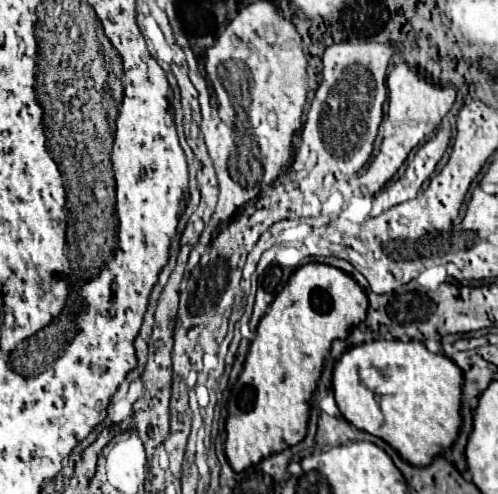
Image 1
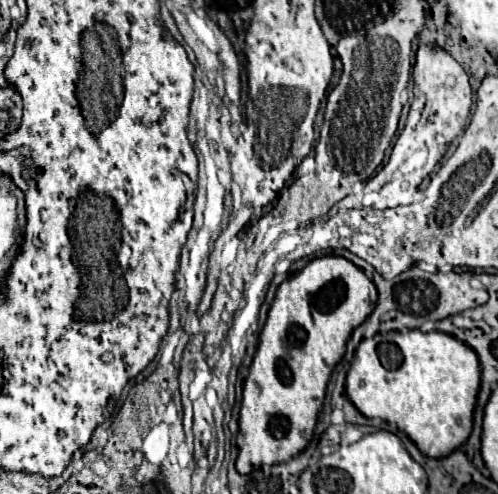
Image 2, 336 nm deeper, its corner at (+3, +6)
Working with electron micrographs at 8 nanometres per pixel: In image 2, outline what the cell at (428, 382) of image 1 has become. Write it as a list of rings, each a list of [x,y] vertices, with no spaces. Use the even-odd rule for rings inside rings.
[[[388,332],[362,340],[356,348],[354,360],[346,374],[346,394],[352,404],[366,418],[380,418],[388,424],[396,424],[418,446],[424,456],[444,458],[466,442],[472,430],[472,412],[476,394],[480,388],[480,364],[472,348],[462,344],[450,334],[431,332]]]

